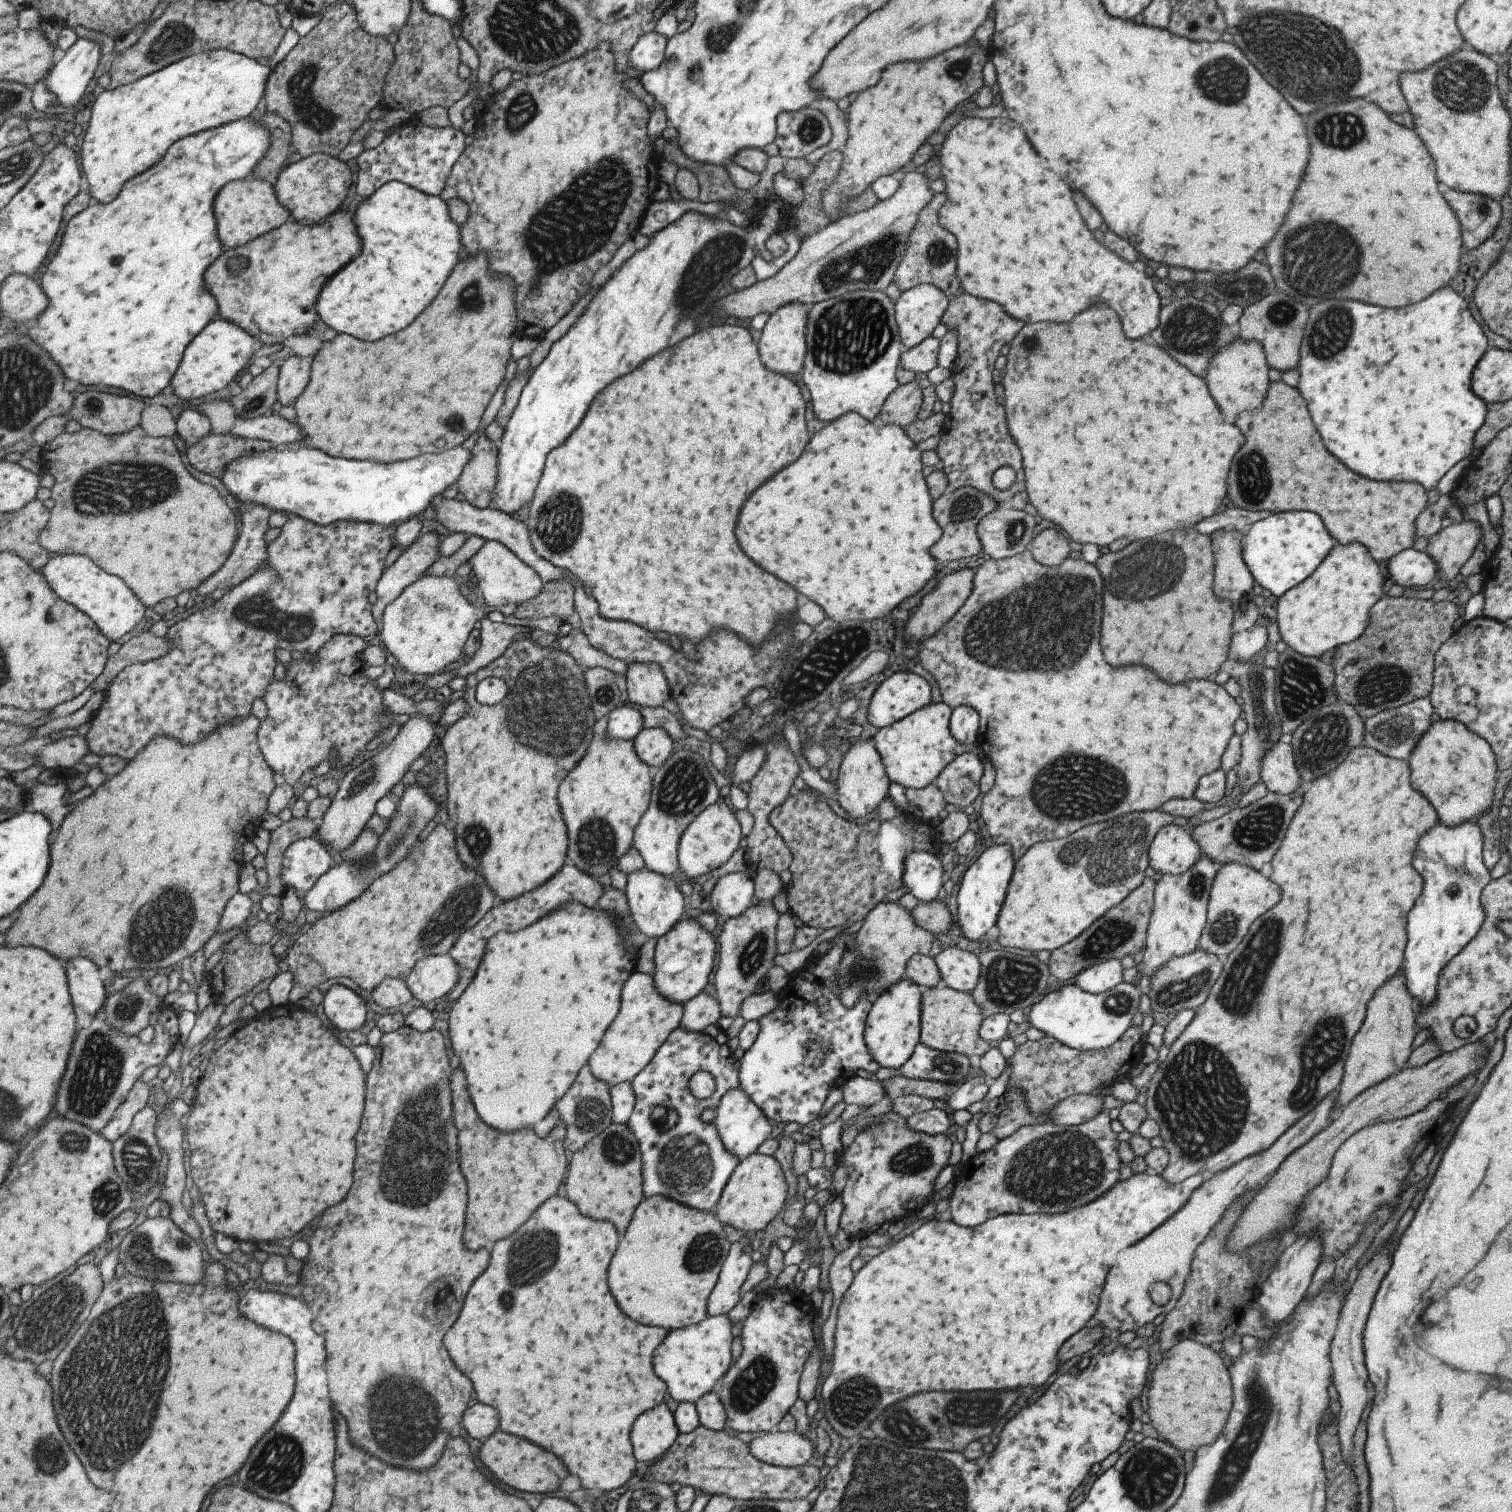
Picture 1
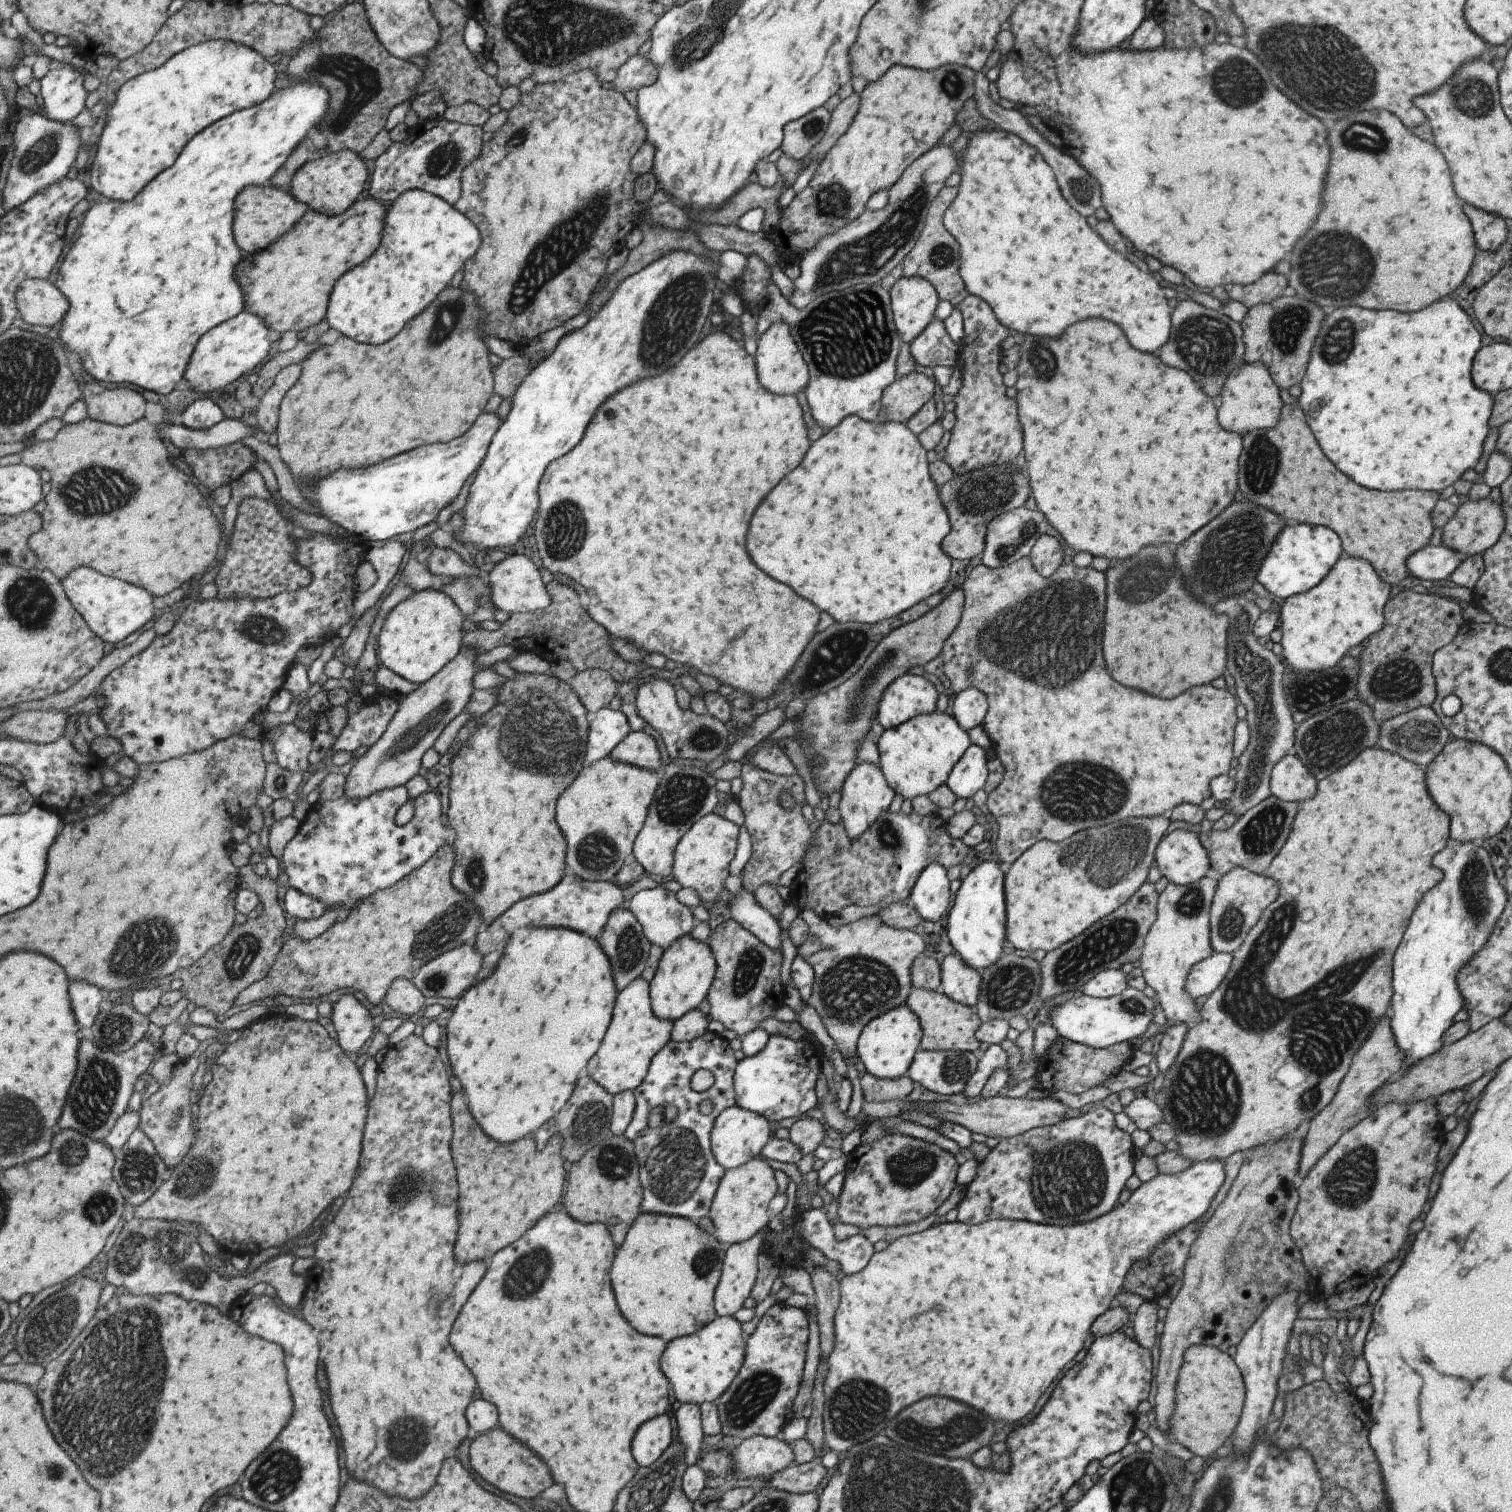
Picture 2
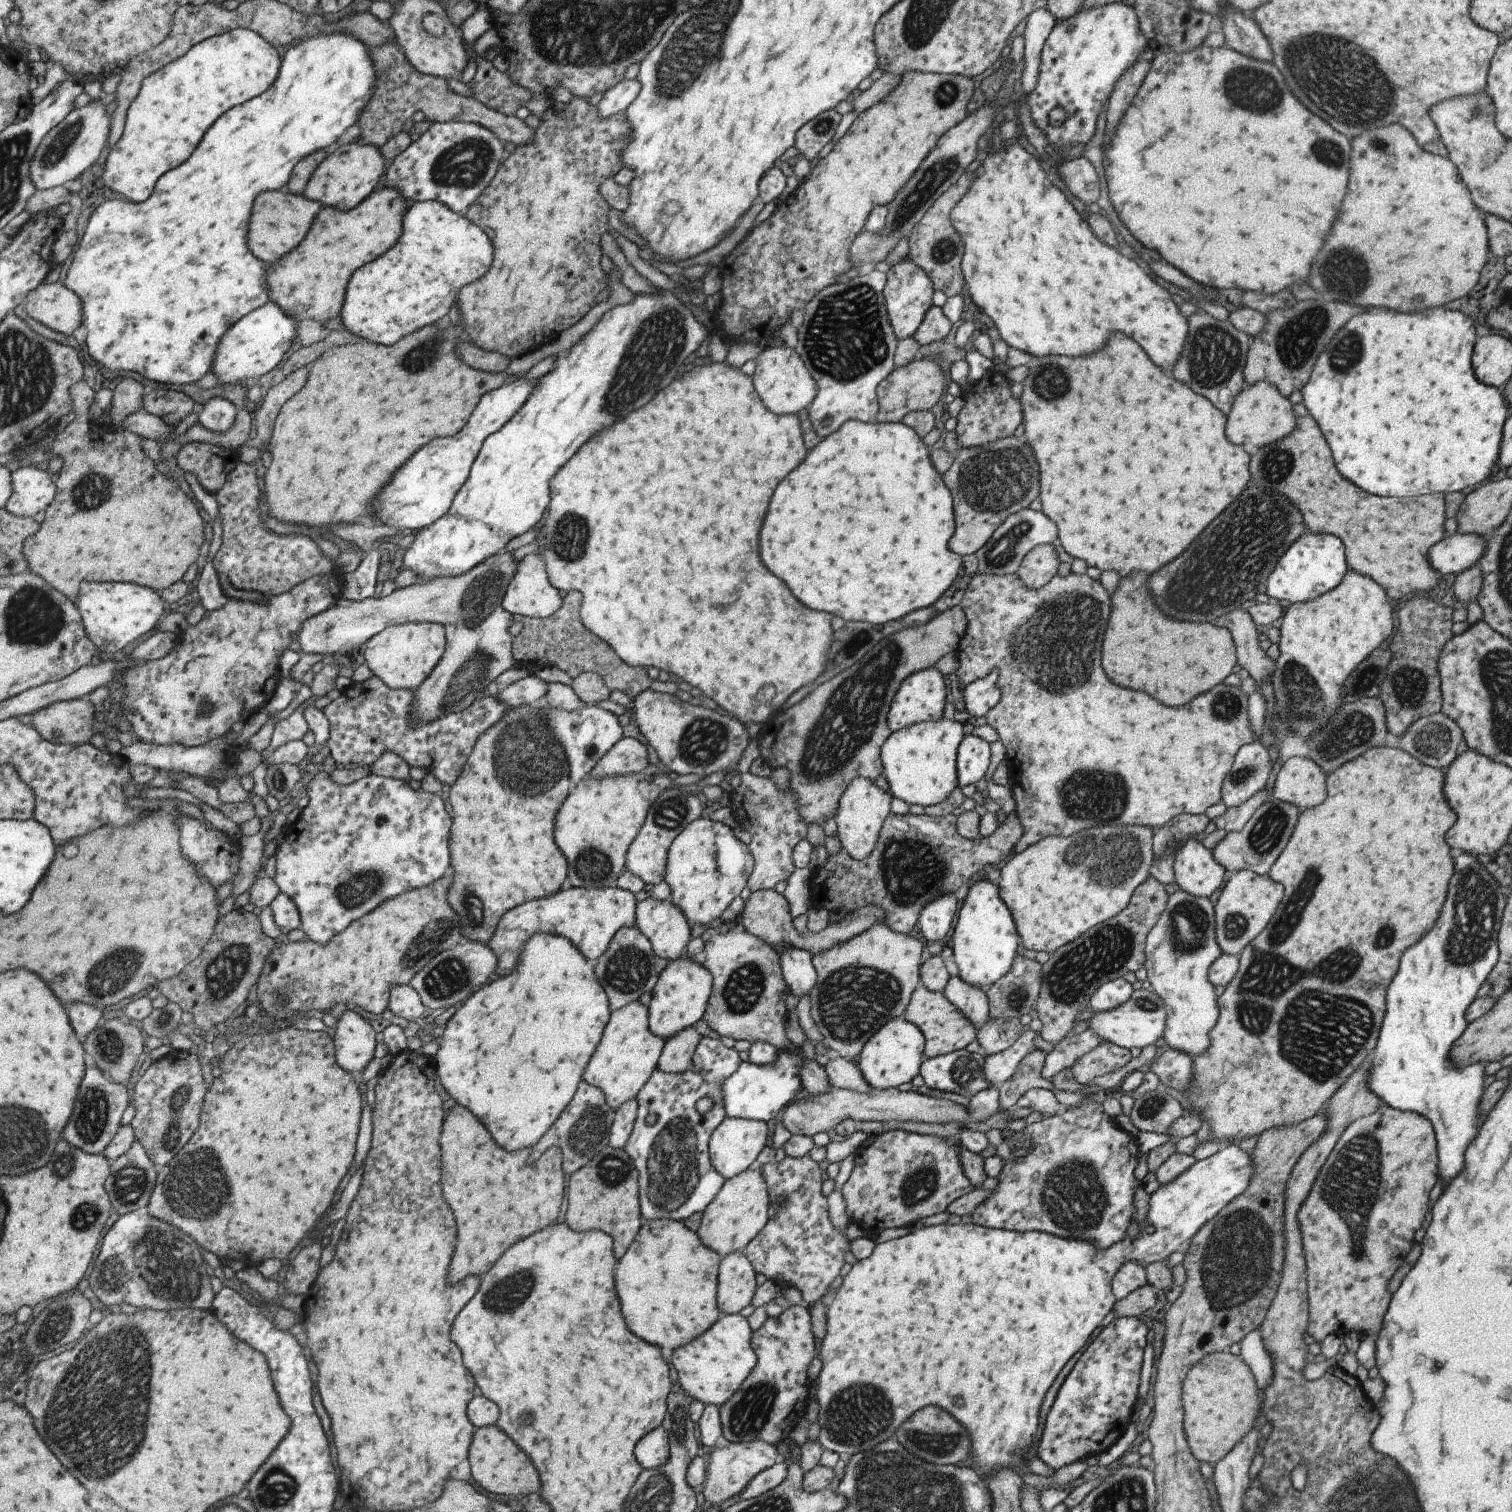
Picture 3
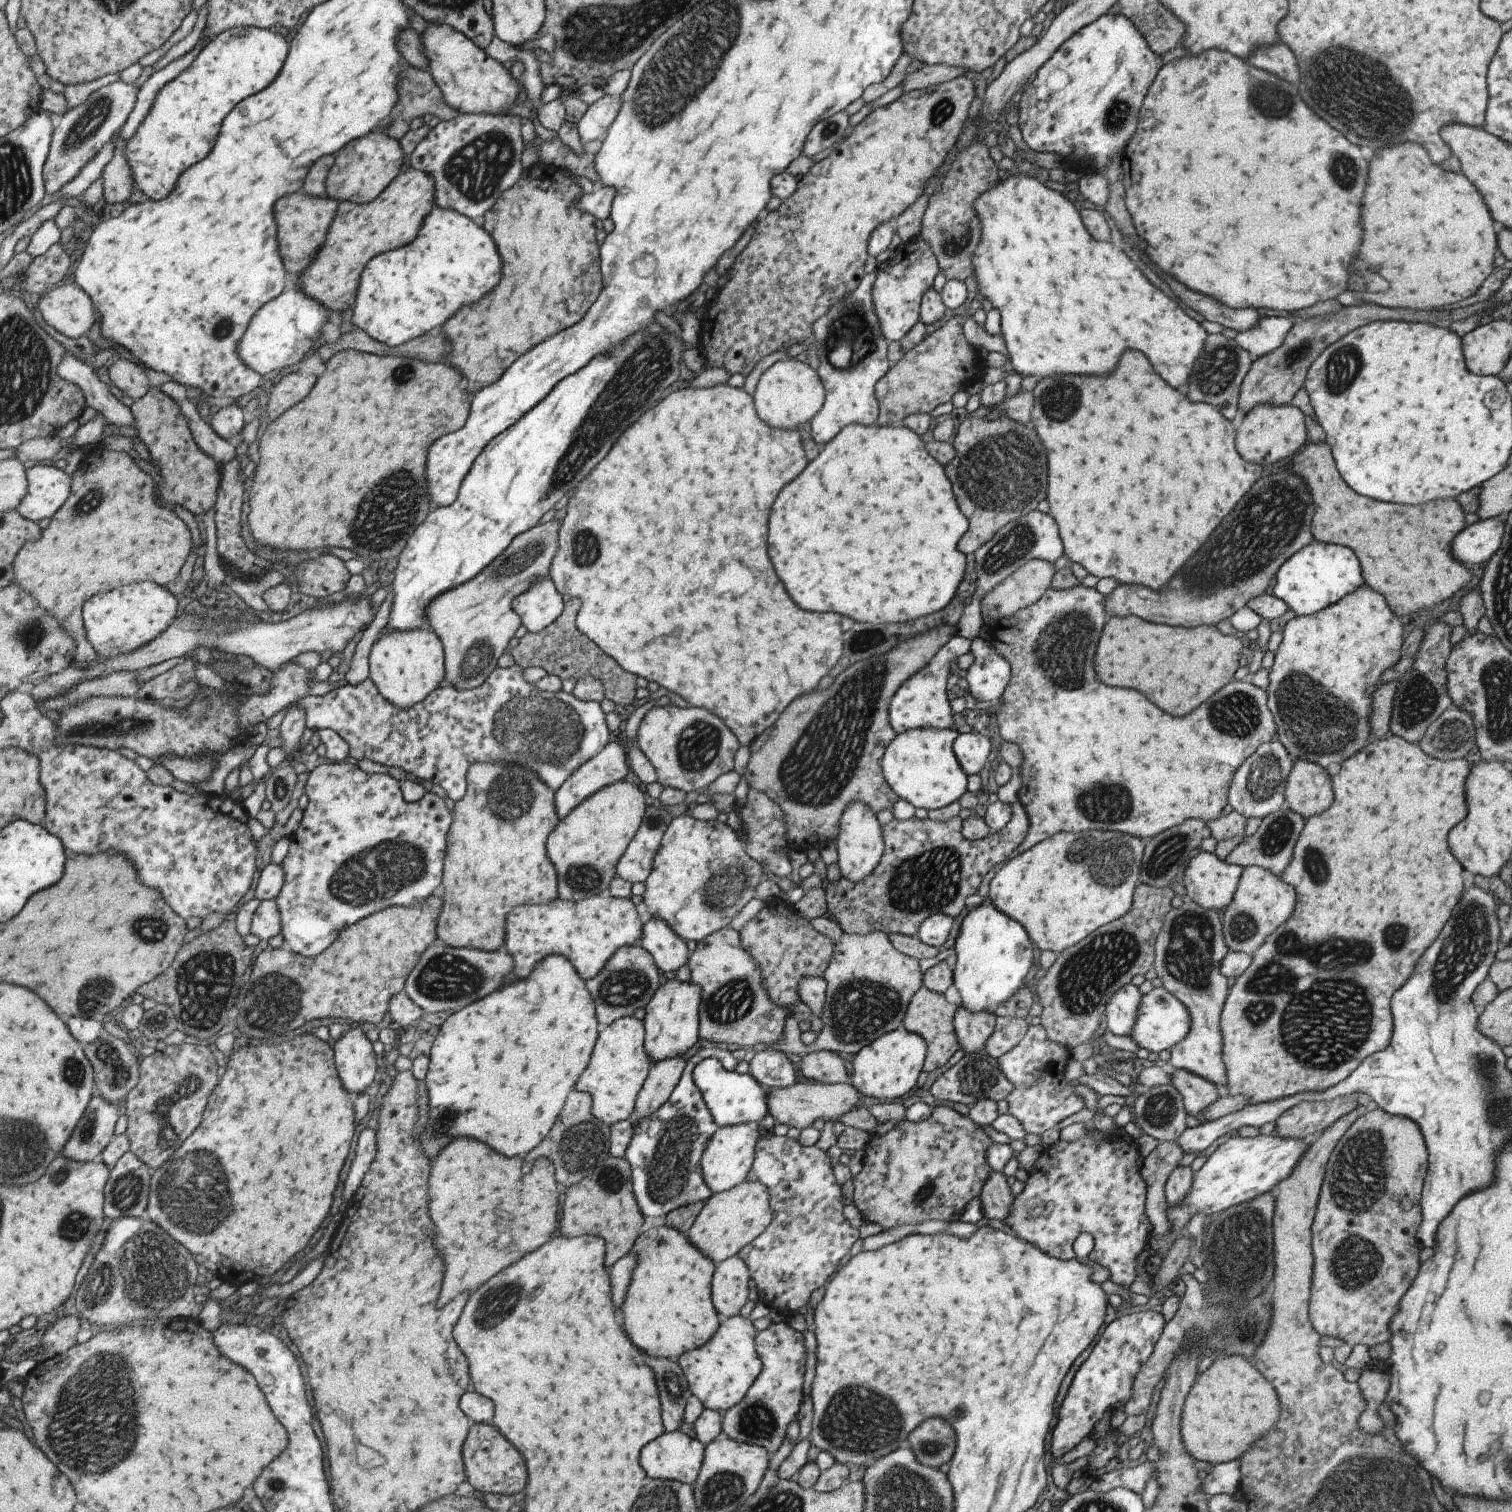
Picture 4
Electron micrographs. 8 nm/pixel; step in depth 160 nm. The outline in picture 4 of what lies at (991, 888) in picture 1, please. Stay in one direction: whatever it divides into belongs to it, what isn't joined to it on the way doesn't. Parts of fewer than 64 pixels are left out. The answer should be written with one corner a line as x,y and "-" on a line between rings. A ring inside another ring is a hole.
988,901
969,910
959,926
959,936
955,940
955,955
951,959
952,984
959,994
959,1006
963,1006
963,1010
967,1010
969,1014
979,1014
983,1010
994,1013
999,1004
1003,1004
1009,996
1013,996
1013,992
1019,986
1025,984
1025,975
1032,964
1032,948
1025,930
1005,914
995,910

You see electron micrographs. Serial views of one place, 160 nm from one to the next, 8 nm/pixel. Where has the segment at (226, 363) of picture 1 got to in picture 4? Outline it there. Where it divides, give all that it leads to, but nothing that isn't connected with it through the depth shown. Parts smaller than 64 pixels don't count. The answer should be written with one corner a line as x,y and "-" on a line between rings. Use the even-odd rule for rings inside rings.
290,284
277,298
259,309
246,330
245,337
239,341
239,356
248,367
263,376
273,375
280,368
295,366
315,350
313,342
321,336
321,328
327,322
328,308
305,291

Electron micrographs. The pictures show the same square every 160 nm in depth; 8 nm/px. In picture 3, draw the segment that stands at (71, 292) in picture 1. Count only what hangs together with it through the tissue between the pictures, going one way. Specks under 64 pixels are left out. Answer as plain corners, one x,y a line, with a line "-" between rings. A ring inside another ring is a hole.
327,30
321,34
315,34
313,38
305,38
303,42
291,46
286,52
282,59
282,71
274,86
271,86
267,93
240,106
235,106
234,109
223,114
223,117
219,118
206,134
195,154
179,168
165,174
147,202
133,202
130,199
103,202
103,206
99,206
97,212
91,214
77,250
72,254
73,259
63,281
63,284
71,288
84,302
85,317
82,325
88,331
86,343
93,360
113,371
136,372
150,381
163,385
195,384
207,372
214,374
218,348
222,345
227,332
237,322
247,317
247,314
265,306
271,298
270,283
267,280
267,270
270,268
259,258
255,258
255,254
247,246
247,226
251,220
251,210
253,210
253,202
257,194
265,190
277,190
279,186
287,184
297,162
301,162
311,152
327,148
333,143
342,144
350,139
359,124
359,118
363,116
363,110
367,110
370,102
375,98
377,82
379,78
378,71
375,70
374,50
369,43
363,42
361,38
355,38
355,34
347,34
346,31
341,30

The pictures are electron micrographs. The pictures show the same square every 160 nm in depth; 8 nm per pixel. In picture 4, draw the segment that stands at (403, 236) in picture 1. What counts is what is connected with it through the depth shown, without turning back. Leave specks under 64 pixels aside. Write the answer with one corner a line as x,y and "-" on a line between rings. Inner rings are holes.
433,206
418,237
401,248
381,253
366,266
352,310
352,322
369,336
399,346
443,324
459,306
479,300
501,274
495,244
466,215

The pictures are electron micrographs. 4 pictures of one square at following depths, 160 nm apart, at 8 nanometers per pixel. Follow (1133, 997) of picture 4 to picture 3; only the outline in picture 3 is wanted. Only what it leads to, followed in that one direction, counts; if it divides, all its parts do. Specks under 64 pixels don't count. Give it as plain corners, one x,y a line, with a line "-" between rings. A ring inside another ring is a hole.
1119,978
1117,980
1109,980
1101,984
1091,998
1089,998
1089,1007
1094,1012
1107,1012
1107,1010
1115,1010
1117,1006
1121,1006
1131,998
1133,994
1130,984

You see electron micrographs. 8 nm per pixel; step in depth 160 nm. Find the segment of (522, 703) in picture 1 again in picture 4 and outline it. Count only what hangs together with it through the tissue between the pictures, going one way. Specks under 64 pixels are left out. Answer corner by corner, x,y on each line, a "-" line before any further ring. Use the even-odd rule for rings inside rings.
477,762
466,776
466,796
454,802
454,824
447,838
446,861
443,866
442,907
437,921
437,942
449,948
497,950
503,944
505,914
517,904
545,904
557,896
555,870
547,862
545,842
557,825
553,810
553,790
537,780
531,770
517,764

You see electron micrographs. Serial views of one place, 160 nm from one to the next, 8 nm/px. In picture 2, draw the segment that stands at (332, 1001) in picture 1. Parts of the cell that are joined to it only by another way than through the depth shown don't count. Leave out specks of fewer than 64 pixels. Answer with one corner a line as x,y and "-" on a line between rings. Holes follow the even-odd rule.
344,994
334,1004
331,1020
338,1034
338,1042
351,1054
357,1055
365,1042
373,1038
373,1016
353,994

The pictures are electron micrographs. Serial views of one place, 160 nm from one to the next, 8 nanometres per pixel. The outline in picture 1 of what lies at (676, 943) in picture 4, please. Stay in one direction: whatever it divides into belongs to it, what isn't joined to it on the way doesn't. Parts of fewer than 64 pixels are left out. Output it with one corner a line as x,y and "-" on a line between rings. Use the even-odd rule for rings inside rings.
644,868
633,871
627,875
624,889
626,903
629,909
629,920
633,922
636,930
642,934
643,939
653,936
659,938
681,918
686,909
686,898
675,887
667,875
662,875

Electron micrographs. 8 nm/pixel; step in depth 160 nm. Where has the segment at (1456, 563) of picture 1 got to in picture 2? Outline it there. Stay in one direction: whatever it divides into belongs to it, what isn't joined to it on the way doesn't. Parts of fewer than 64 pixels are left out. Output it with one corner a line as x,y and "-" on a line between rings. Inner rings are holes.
1490,498
1471,502
1470,500
1459,506
1456,513
1442,526
1440,545
1455,551
1459,558
1469,555
1482,554
1497,542
1503,530
1504,518
1500,504
1494,504

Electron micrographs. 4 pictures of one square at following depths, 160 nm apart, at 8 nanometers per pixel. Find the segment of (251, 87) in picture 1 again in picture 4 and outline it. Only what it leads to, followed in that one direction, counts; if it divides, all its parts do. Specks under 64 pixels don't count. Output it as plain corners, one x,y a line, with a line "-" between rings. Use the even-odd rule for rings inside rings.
236,27
206,44
187,70
183,70
177,78
161,88
154,107
126,143
125,156
137,188
153,200
163,200
174,192
175,185
186,170
207,158
214,149
228,114
243,100
262,92
275,82
286,65
290,50
291,44
283,35
275,32
274,27

